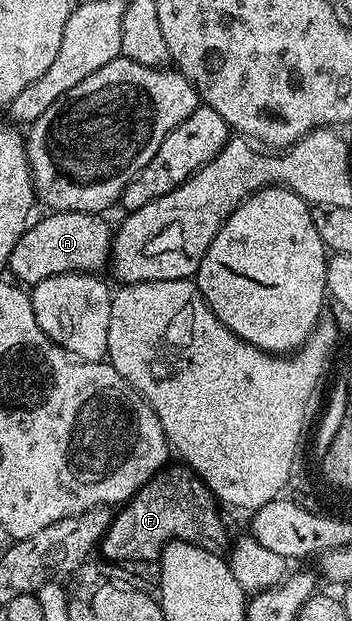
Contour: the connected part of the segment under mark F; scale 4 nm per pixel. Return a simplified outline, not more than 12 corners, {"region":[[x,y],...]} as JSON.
{"region":[[204,479],[193,501],[143,487],[101,540],[109,562],[158,560],[176,539],[228,550],[220,504]]}

